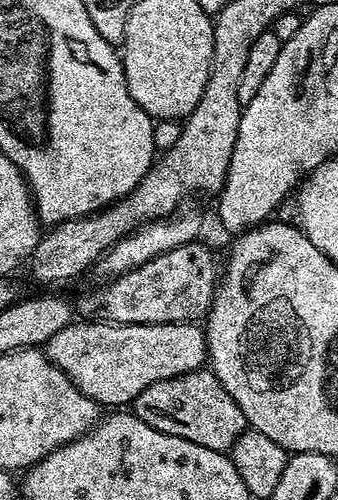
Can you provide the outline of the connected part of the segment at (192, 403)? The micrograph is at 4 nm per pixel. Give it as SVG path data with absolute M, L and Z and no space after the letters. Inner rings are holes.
M209 369L183 373L179 377L160 379L155 381L155 385L147 385L147 389L143 389L143 393L133 399L131 410L139 417L139 421L147 421L147 425L151 425L151 429L159 429L159 433L171 433L171 437L183 437L183 441L195 441L195 445L203 445L216 451L228 452L247 429L243 409L235 405L231 393L223 389L221 382Z

